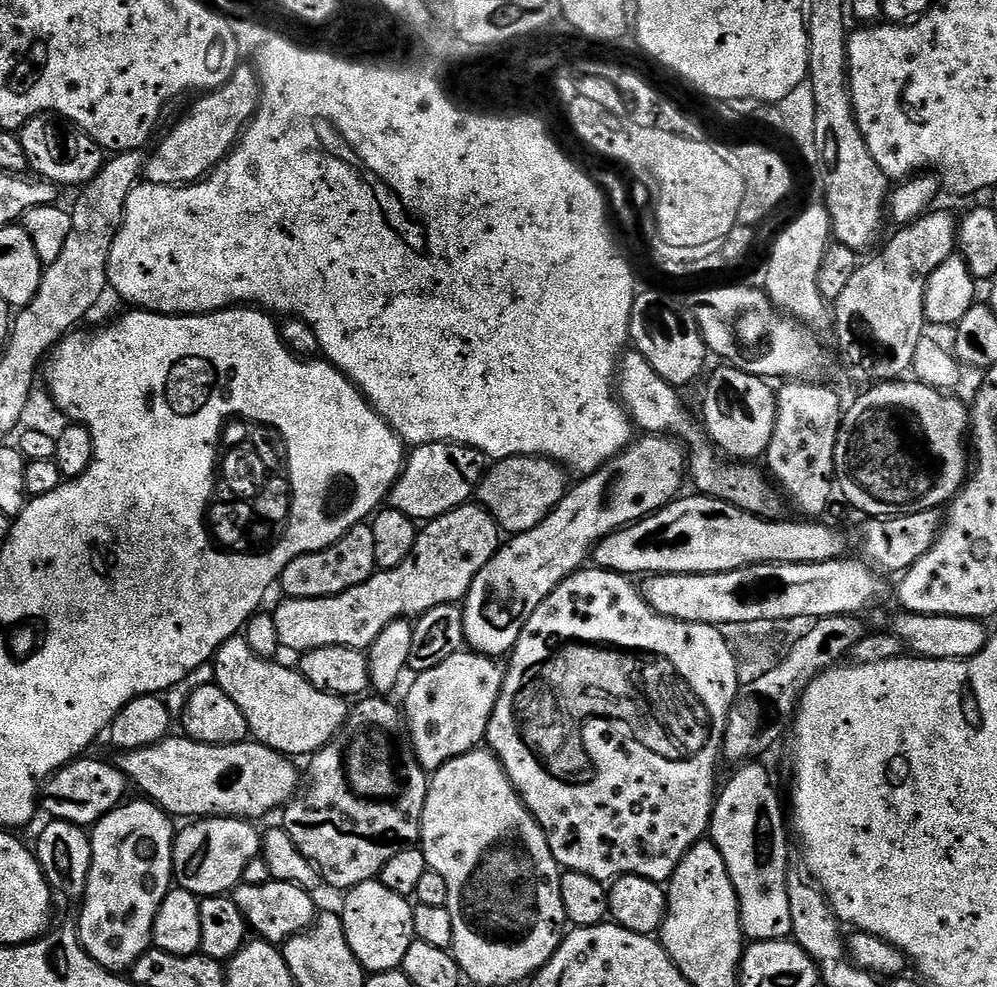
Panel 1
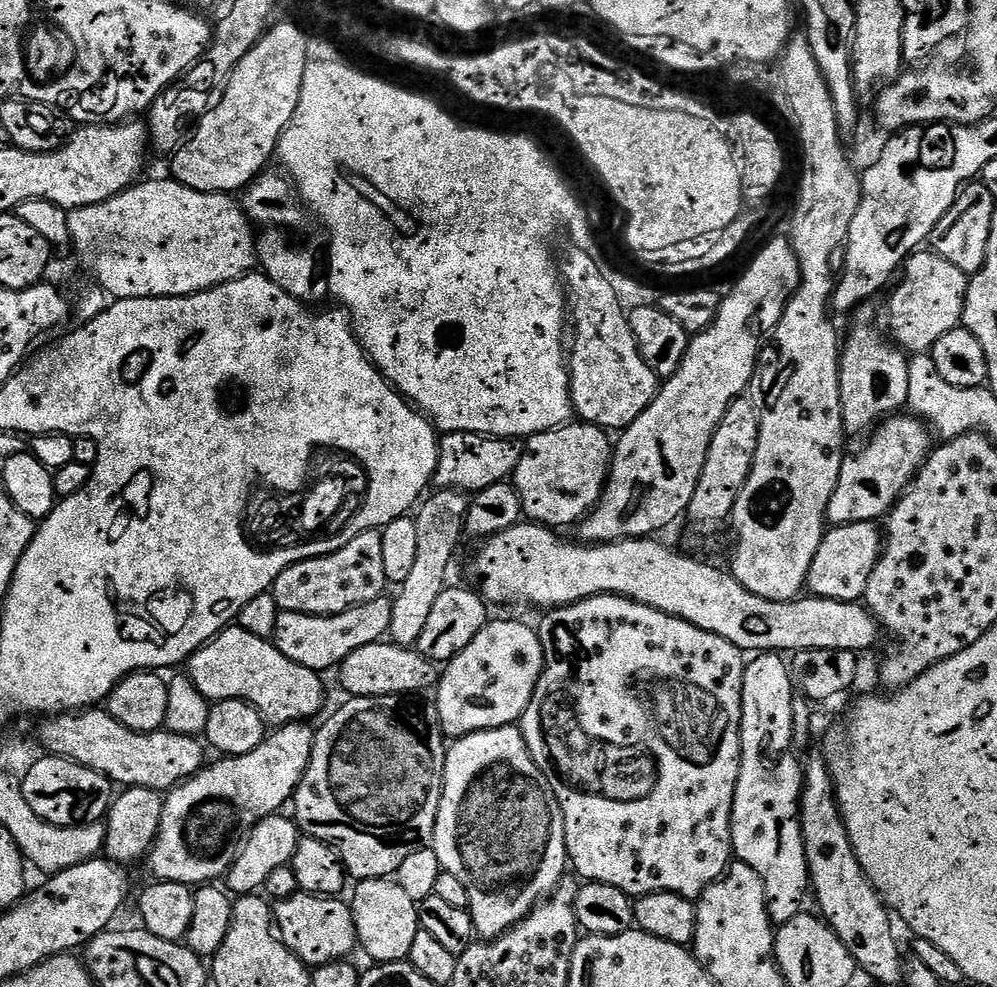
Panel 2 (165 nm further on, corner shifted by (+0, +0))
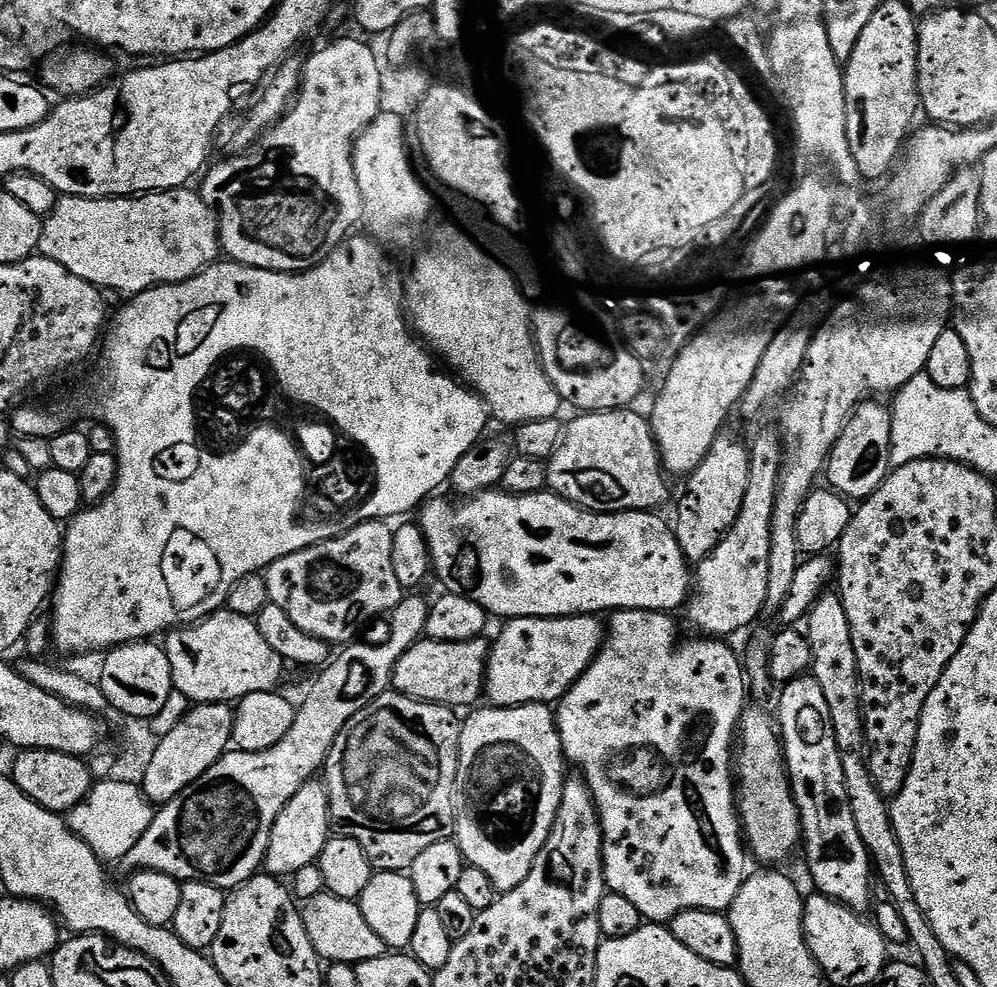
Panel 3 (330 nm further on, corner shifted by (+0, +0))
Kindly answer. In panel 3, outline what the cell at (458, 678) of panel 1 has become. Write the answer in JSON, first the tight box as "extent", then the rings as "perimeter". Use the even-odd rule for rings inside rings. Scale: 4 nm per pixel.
{"extent":[484,615,606,708],"perimeter":[[[595,615],[517,616],[491,641],[484,692],[489,705],[521,708],[523,704],[555,705],[572,687],[604,645],[606,628]]]}

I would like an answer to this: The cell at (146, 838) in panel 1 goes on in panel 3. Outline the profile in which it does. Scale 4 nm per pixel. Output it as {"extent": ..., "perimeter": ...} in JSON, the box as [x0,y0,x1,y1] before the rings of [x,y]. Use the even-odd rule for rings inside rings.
{"extent":[142,703,234,805],"perimeter":[[[227,703],[223,704],[196,704],[189,707],[182,722],[170,730],[170,734],[160,736],[154,758],[147,767],[146,776],[142,785],[144,797],[152,801],[153,805],[169,804],[182,790],[192,787],[210,766],[220,761],[232,744],[234,730],[234,712]]]}

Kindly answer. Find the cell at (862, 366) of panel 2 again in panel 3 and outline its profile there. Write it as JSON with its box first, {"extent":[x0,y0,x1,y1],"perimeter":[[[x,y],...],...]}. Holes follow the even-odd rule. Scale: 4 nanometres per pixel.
{"extent":[826,402,893,502],"perimeter":[[[865,402],[856,409],[856,415],[844,428],[838,442],[828,455],[826,465],[827,487],[837,497],[849,502],[863,502],[872,497],[889,472],[893,471],[890,462],[890,438],[892,437],[892,414],[887,407]],[[856,500],[856,501],[855,501]]]}

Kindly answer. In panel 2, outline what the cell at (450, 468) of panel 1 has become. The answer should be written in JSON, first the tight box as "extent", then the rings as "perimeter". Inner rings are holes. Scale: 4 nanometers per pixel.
{"extent":[434,432,524,494],"perimeter":[[[449,432],[440,446],[434,484],[437,489],[455,488],[465,494],[486,490],[486,486],[505,483],[516,471],[524,444],[512,438],[483,436],[477,432]]]}

